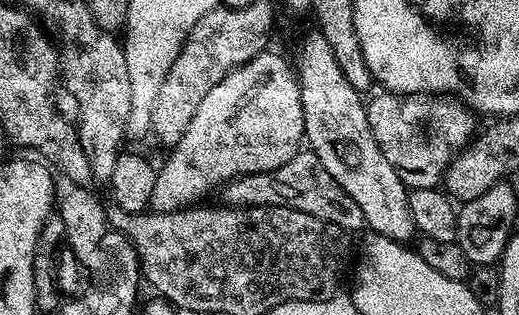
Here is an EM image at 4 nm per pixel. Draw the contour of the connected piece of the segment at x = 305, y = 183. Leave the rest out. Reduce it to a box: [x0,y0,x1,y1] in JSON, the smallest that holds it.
[222,151,365,231]

